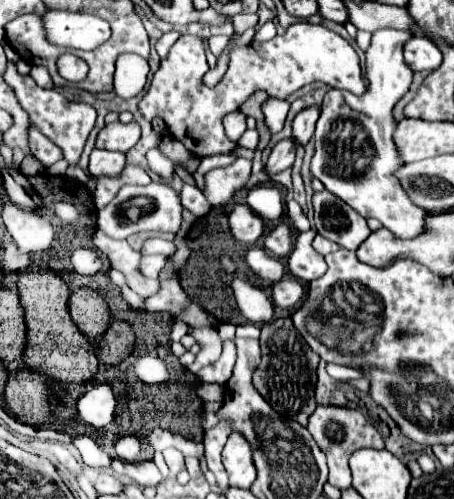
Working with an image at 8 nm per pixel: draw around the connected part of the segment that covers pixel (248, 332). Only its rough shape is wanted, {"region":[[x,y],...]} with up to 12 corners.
{"region":[[253,324],[238,325],[236,337],[258,339],[260,328]]}

